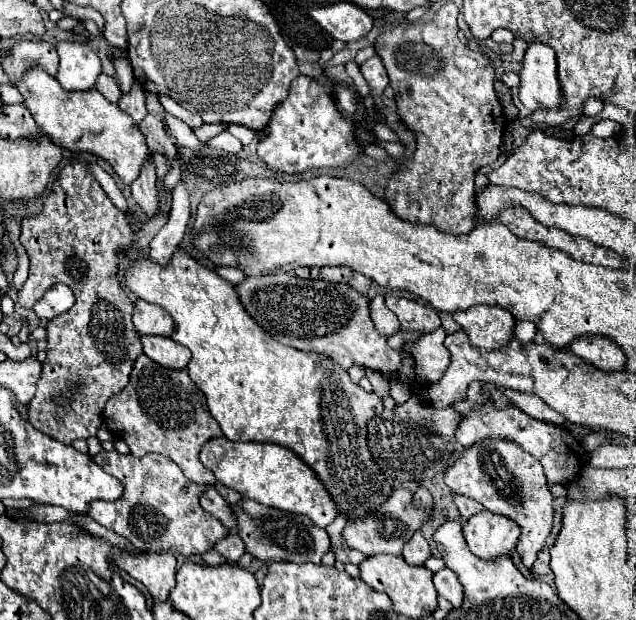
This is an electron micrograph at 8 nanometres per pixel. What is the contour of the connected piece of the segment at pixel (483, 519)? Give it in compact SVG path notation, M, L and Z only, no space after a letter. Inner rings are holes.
M483 510L463 522L463 538L473 554L495 558L499 554L509 554L511 548L515 548L519 526L501 514Z

